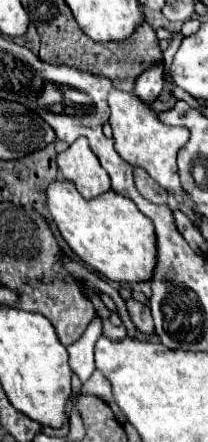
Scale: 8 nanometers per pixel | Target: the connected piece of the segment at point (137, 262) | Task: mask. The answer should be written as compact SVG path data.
M58 177L46 185L46 207L68 247L106 279L138 283L152 277L156 265L154 225L128 197L106 191L94 199L84 199L72 181Z

